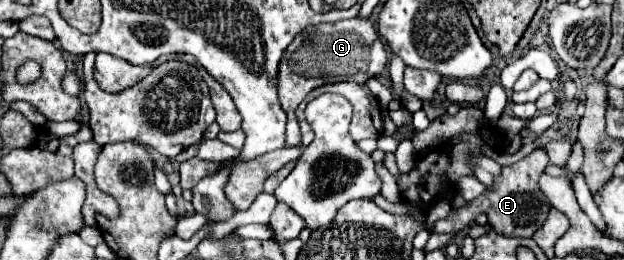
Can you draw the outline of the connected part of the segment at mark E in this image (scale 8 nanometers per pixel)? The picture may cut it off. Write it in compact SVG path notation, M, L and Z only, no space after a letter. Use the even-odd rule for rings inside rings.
M544 150L530 152L520 162L502 168L502 176L496 178L494 186L488 188L488 192L484 196L480 196L480 200L472 200L462 210L458 210L458 224L454 224L452 220L438 220L432 228L432 232L440 232L440 234L450 234L456 230L460 232L470 222L474 222L474 218L478 214L486 214L490 226L496 232L500 232L504 236L530 238L532 232L536 232L536 228L540 228L540 224L544 224L544 216L550 206L550 202L538 188L538 178L544 172L544 168L546 168L546 152Z

